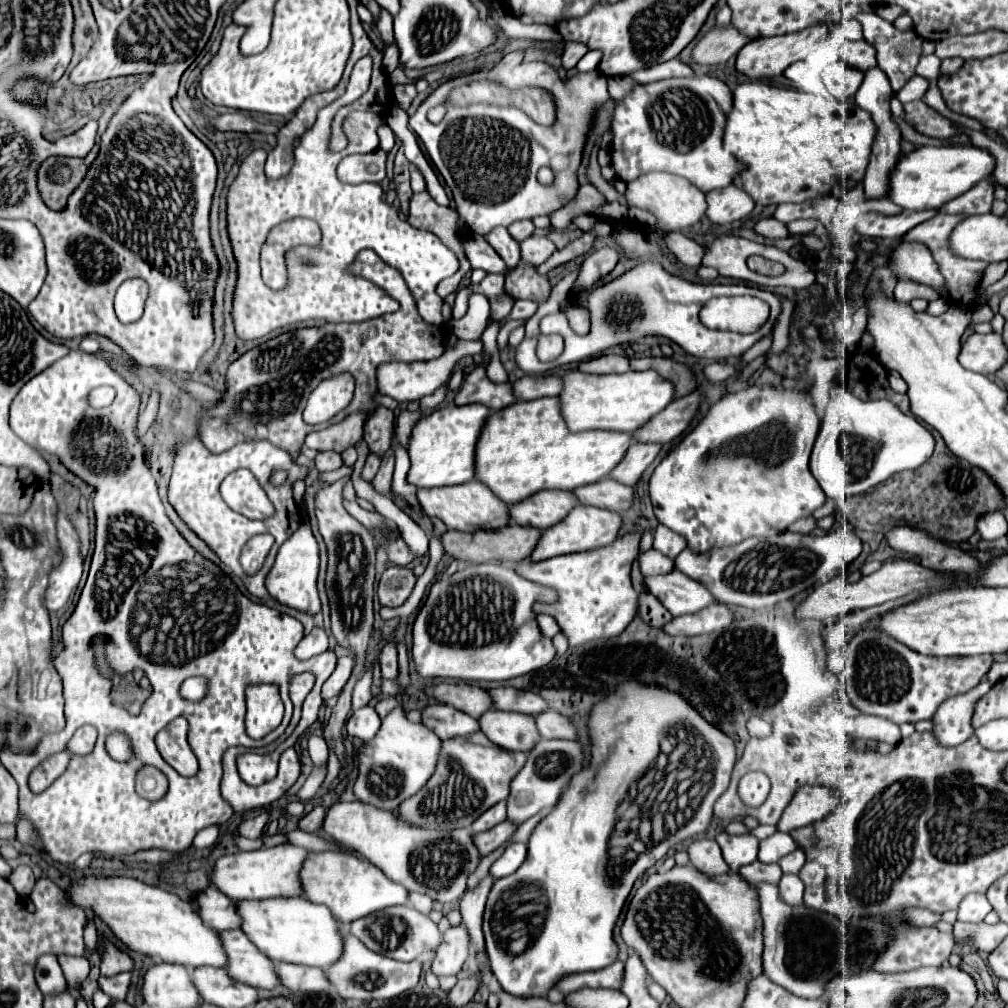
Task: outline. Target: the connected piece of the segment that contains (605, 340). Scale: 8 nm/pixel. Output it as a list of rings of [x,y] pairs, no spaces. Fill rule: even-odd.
[[[642,260],[634,268],[626,270],[622,276],[610,280],[608,284],[602,284],[598,288],[588,288],[588,290],[572,290],[568,296],[572,304],[578,304],[580,308],[586,308],[590,312],[590,332],[586,336],[578,336],[570,324],[564,312],[548,314],[540,320],[540,334],[562,334],[564,336],[564,352],[552,360],[552,362],[540,362],[536,356],[536,344],[538,338],[524,338],[520,346],[516,348],[516,364],[520,370],[526,374],[544,374],[552,368],[564,366],[564,364],[574,364],[574,362],[586,362],[596,356],[602,356],[604,350],[618,346],[618,344],[634,344],[646,336],[658,336],[658,338],[668,338],[670,342],[682,346],[688,354],[698,356],[698,358],[708,358],[708,360],[724,360],[730,356],[742,356],[748,348],[752,348],[762,336],[766,336],[772,326],[776,324],[776,318],[780,314],[780,296],[768,292],[768,290],[758,290],[746,284],[694,284],[688,282],[680,276],[674,276],[666,272],[656,260]],[[716,296],[756,296],[764,302],[770,304],[770,318],[768,322],[752,334],[738,334],[738,332],[716,332],[708,330],[704,324],[698,320],[698,312],[704,302]]]

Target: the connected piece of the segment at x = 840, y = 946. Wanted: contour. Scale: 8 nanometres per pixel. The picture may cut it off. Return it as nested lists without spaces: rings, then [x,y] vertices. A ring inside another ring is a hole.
[[[758,882],[752,884],[758,894],[760,914],[762,914],[762,934],[764,934],[764,974],[788,992],[800,996],[800,998],[820,998],[826,994],[826,984],[832,982],[832,978],[838,978],[842,974],[858,974],[860,970],[870,970],[872,962],[876,962],[878,954],[882,954],[892,936],[898,932],[896,922],[888,916],[852,916],[850,922],[842,922],[834,914],[824,914],[822,910],[808,908],[804,904],[790,906],[778,896],[778,888],[770,882]]]

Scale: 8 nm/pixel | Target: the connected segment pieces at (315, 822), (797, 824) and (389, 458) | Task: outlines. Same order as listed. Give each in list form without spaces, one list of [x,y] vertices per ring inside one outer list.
[[[316,806],[310,814],[306,814],[302,820],[300,820],[300,824],[298,824],[298,828],[300,830],[304,830],[304,832],[318,832],[320,828],[322,828],[322,822],[324,822],[324,818],[326,818],[326,808],[324,806]]]
[[[802,786],[786,806],[777,829],[789,833],[812,822],[820,822],[822,818],[832,814],[832,810],[836,810],[840,802],[842,798],[840,794],[836,794],[836,790],[830,790],[826,786]]]
[[[390,448],[388,454],[384,454],[382,466],[380,466],[378,474],[376,474],[374,480],[372,480],[372,486],[374,486],[376,492],[380,492],[380,494],[390,494],[392,472],[394,472],[394,448]]]

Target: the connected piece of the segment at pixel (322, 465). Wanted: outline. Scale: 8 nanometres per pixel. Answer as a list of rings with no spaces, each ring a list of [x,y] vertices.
[[[318,452],[316,456],[316,468],[320,472],[330,472],[330,470],[338,470],[340,466],[344,466],[342,456],[338,452]]]

